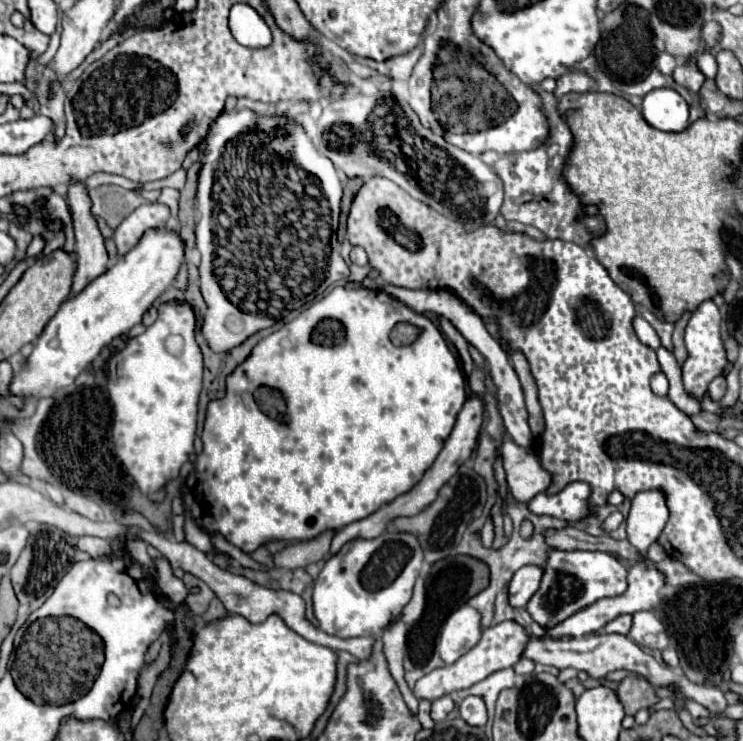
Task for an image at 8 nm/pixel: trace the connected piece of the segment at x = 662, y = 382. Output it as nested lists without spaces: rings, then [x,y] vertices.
[[[658,373],[652,377],[652,391],[658,395],[658,397],[664,397],[668,393],[668,379],[664,373]]]

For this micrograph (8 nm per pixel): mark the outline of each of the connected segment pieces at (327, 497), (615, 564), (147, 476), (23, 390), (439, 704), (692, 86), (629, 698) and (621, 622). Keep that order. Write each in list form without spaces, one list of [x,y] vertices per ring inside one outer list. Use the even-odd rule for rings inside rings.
[[[334,287],[324,299],[310,305],[306,311],[302,311],[296,319],[286,323],[282,329],[278,329],[272,335],[258,341],[258,345],[250,351],[250,355],[226,377],[226,395],[222,399],[214,399],[208,403],[204,431],[202,431],[204,449],[202,449],[202,455],[196,457],[194,471],[190,473],[190,477],[186,479],[184,489],[182,489],[186,509],[190,511],[190,515],[194,515],[194,521],[200,529],[204,529],[210,535],[214,535],[214,533],[222,535],[226,541],[240,547],[244,553],[254,553],[258,547],[262,547],[270,541],[306,541],[306,539],[316,537],[320,531],[340,529],[348,523],[360,521],[360,519],[376,513],[382,505],[408,493],[414,485],[420,483],[424,471],[434,463],[444,441],[448,439],[448,435],[454,427],[456,415],[466,401],[466,379],[464,379],[464,373],[458,367],[458,363],[460,361],[458,361],[456,353],[448,347],[440,329],[426,315],[420,315],[420,313],[408,309],[406,305],[402,305],[400,301],[396,301],[394,297],[390,297],[378,289]],[[324,321],[330,321],[328,327],[332,331],[332,335],[330,335],[332,339],[334,339],[334,331],[342,329],[340,343],[328,341],[322,335],[318,339],[316,327],[322,329],[320,325],[324,325]],[[396,323],[410,323],[410,325],[418,327],[420,329],[418,339],[406,347],[394,347],[390,343],[388,335]],[[260,385],[266,385],[270,389],[278,389],[280,393],[284,393],[284,399],[288,401],[288,425],[280,425],[280,421],[272,421],[272,417],[260,413],[260,409],[254,401],[254,391]]]
[[[562,551],[562,557],[556,559],[556,567],[544,567],[540,589],[528,601],[526,609],[536,623],[548,629],[594,601],[602,597],[618,597],[626,589],[626,567],[612,555],[602,551]]]
[[[160,303],[158,319],[146,331],[126,343],[124,349],[108,359],[108,393],[114,403],[114,447],[116,455],[134,477],[142,493],[154,493],[170,479],[178,477],[180,467],[194,451],[198,395],[202,389],[202,351],[194,339],[196,317],[190,303]]]
[[[176,227],[148,229],[114,267],[94,279],[80,295],[64,301],[60,311],[44,327],[32,355],[14,375],[10,393],[50,397],[58,389],[72,385],[74,379],[98,357],[102,347],[138,325],[148,307],[174,283],[184,263],[184,249],[186,243]]]
[[[450,695],[436,699],[436,701],[432,703],[432,719],[434,719],[434,721],[446,719],[446,717],[454,711],[454,707],[456,707],[456,705],[454,705],[454,699],[452,699]]]
[[[682,63],[680,67],[676,67],[672,77],[676,79],[676,83],[688,87],[690,91],[698,91],[700,85],[702,85],[704,79],[706,79],[706,77],[696,69],[696,65],[692,65],[692,63]]]
[[[636,677],[622,679],[620,689],[618,689],[618,697],[620,697],[624,707],[628,705],[628,709],[642,709],[644,707],[644,697],[652,697],[652,703],[656,701],[652,685],[648,681],[636,679]]]
[[[620,615],[620,617],[612,619],[608,625],[604,625],[604,631],[626,635],[630,631],[630,625],[632,625],[632,615]]]

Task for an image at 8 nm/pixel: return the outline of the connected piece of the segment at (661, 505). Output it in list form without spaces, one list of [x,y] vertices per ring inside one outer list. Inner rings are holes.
[[[648,489],[636,493],[626,519],[628,541],[646,555],[648,547],[658,541],[668,521],[668,505],[662,489]]]

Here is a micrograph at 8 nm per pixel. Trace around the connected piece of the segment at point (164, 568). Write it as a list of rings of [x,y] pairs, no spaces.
[[[158,559],[156,561],[156,583],[158,587],[162,589],[162,593],[170,599],[170,601],[176,601],[176,603],[182,603],[186,599],[186,587],[182,581],[178,581],[174,575],[172,575],[172,569],[168,565],[166,559]]]

